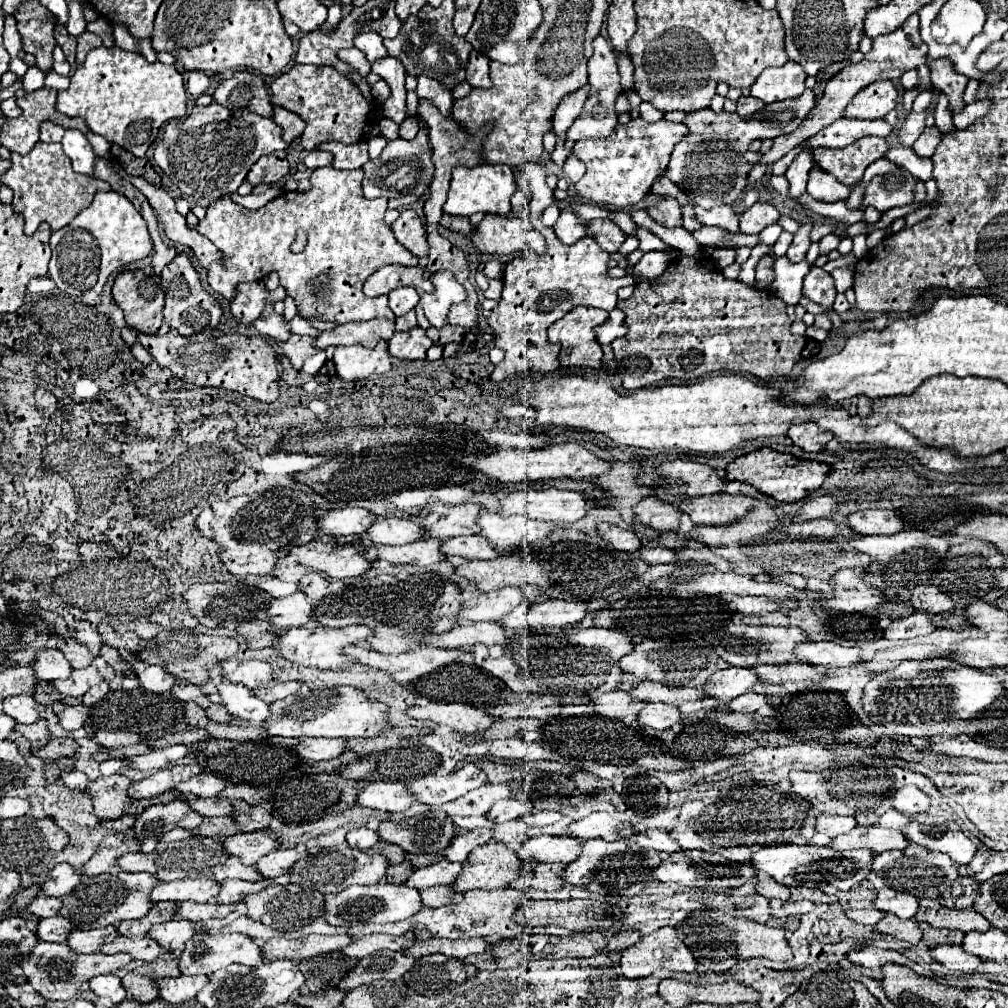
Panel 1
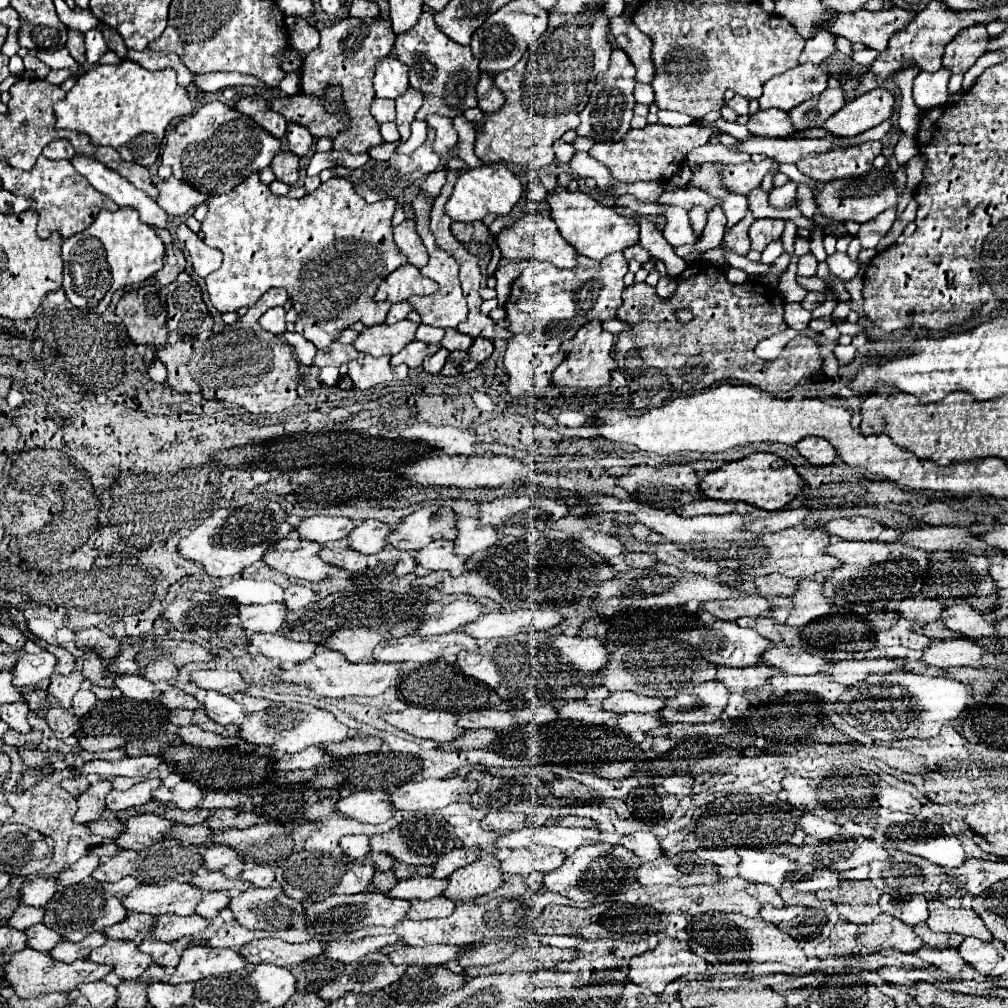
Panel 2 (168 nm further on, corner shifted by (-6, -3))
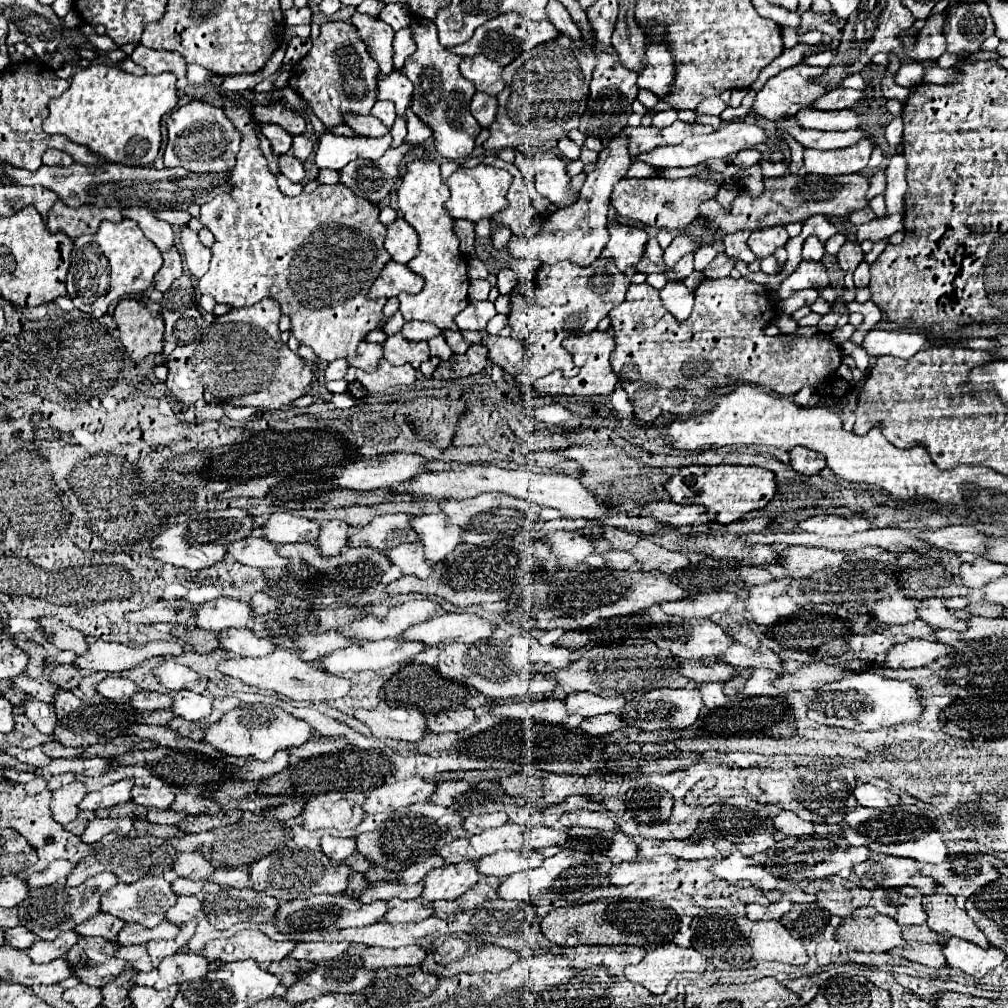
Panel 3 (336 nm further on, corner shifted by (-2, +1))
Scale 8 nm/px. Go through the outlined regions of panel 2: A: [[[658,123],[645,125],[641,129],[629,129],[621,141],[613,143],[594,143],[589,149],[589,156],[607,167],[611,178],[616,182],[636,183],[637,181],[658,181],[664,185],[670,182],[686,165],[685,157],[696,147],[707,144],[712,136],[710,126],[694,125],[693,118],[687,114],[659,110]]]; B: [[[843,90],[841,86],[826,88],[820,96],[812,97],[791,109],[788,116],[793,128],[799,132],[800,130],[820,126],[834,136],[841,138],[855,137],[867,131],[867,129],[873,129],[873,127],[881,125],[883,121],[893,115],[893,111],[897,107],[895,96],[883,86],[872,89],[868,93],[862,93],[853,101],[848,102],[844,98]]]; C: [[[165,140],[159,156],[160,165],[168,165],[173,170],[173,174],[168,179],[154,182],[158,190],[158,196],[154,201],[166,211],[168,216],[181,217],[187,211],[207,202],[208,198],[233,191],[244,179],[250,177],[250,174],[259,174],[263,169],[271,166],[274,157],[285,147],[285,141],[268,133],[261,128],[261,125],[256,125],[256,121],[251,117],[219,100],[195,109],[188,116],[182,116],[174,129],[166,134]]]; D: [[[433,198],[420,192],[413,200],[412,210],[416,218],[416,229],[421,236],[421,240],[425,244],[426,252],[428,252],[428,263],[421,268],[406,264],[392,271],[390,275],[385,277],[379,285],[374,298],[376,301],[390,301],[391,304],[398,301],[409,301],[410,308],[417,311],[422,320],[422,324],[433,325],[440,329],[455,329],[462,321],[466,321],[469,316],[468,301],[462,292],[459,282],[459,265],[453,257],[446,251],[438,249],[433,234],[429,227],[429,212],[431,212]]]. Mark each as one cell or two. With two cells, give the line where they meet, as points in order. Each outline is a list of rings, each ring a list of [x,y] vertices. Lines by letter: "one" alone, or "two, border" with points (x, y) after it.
A: two, border (658, 123), (670, 125), (692, 124)
B: two, border (846, 102), (833, 113), (819, 125)
C: two, border (171, 176), (183, 180), (208, 197)
D: two, border (420, 268), (424, 276), (437, 284), (437, 289), (431, 294), (411, 294), (406, 299)

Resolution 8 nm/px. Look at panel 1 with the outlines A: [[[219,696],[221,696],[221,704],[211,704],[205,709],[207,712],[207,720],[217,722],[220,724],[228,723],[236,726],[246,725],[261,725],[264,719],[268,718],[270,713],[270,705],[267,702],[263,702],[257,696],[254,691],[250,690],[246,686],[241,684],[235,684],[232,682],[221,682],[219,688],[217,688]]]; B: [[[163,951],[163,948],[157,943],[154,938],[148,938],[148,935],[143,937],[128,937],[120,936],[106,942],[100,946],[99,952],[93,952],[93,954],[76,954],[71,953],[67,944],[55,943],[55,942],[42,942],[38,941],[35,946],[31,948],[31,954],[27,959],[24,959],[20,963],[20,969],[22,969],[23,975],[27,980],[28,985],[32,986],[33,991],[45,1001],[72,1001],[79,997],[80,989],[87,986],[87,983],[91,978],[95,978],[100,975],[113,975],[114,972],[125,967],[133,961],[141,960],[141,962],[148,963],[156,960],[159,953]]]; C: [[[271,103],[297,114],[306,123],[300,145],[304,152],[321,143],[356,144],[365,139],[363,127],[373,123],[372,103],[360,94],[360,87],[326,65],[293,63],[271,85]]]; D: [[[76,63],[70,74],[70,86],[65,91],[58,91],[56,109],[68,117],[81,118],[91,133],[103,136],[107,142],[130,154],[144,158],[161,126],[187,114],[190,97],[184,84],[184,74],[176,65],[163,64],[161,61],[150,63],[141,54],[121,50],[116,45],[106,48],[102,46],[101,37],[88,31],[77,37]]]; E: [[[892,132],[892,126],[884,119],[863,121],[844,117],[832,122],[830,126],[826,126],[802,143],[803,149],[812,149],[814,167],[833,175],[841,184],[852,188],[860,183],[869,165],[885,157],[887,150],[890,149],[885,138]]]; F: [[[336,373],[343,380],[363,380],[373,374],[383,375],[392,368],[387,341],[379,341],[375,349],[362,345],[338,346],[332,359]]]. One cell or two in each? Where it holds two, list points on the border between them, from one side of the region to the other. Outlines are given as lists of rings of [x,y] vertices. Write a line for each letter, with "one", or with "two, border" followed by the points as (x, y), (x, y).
A: two, border (221, 704), (231, 715), (244, 719), (248, 724)
B: two, border (99, 952), (108, 954), (125, 952), (132, 959)
C: one
D: two, border (101, 46), (93, 48), (85, 56), (85, 59), (77, 65)
E: two, border (885, 137), (864, 135), (841, 148), (812, 149)
F: one

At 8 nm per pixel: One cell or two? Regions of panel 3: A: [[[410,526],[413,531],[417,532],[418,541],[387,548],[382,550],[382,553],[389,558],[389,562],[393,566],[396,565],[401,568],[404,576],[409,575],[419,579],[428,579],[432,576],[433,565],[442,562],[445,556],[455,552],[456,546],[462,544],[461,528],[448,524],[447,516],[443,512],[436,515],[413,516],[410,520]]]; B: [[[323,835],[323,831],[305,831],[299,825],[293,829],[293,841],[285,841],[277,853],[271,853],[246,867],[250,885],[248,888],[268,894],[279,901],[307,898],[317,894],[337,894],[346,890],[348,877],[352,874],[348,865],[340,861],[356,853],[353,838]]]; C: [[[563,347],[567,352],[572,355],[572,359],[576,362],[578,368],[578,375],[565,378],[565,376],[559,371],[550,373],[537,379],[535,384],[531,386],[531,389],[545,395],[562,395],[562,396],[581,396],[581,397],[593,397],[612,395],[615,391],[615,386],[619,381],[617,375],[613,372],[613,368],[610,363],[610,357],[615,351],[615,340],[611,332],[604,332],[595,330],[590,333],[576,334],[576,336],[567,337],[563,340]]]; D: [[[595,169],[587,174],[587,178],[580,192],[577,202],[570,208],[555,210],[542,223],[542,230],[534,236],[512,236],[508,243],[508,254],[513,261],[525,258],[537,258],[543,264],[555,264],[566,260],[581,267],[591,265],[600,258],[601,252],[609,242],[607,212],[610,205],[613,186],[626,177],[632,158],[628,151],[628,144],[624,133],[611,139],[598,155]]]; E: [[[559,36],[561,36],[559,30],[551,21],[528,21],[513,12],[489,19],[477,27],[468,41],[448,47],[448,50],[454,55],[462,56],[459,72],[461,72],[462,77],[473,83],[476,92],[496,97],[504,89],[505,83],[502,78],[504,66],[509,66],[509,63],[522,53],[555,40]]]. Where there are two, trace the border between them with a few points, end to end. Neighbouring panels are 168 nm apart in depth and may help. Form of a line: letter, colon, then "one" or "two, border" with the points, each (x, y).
A: two, border (417, 541), (422, 546), (424, 558), (432, 565)
B: two, border (320, 836), (319, 847), (332, 860), (339, 862)
C: one
D: one
E: two, border (462, 56), (479, 53), (496, 60), (503, 66)

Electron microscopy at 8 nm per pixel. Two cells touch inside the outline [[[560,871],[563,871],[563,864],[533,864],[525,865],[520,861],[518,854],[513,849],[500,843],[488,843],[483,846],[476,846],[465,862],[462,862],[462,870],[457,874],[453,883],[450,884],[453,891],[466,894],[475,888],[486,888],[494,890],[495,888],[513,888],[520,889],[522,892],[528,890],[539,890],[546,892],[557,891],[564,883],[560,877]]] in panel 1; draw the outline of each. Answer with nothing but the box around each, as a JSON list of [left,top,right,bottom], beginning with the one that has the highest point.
[[450,843,533,894],[510,864,564,892]]

